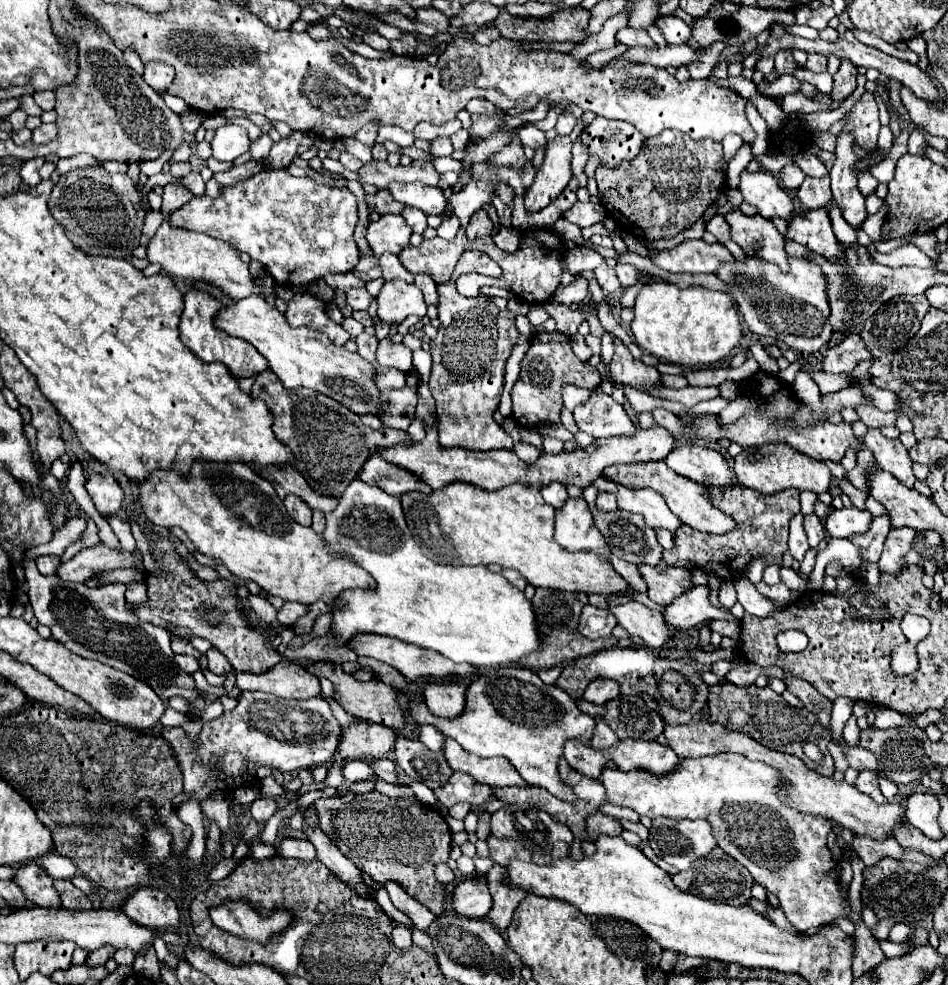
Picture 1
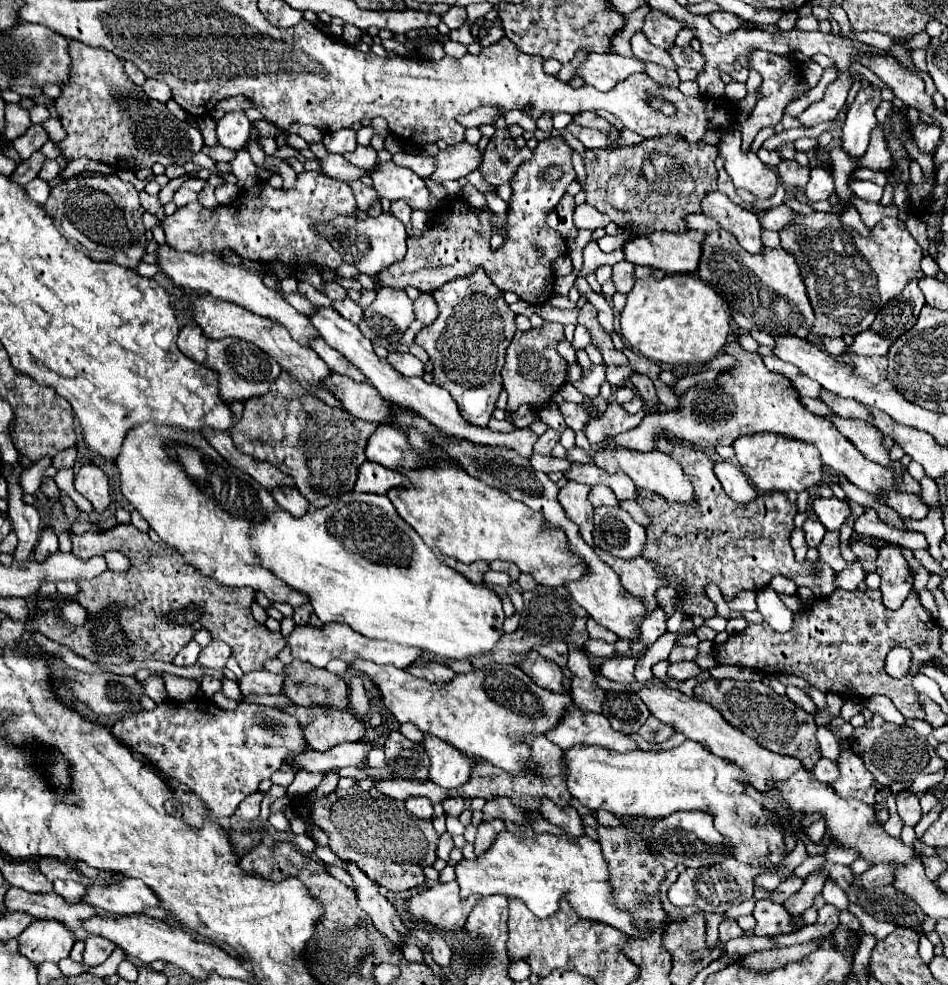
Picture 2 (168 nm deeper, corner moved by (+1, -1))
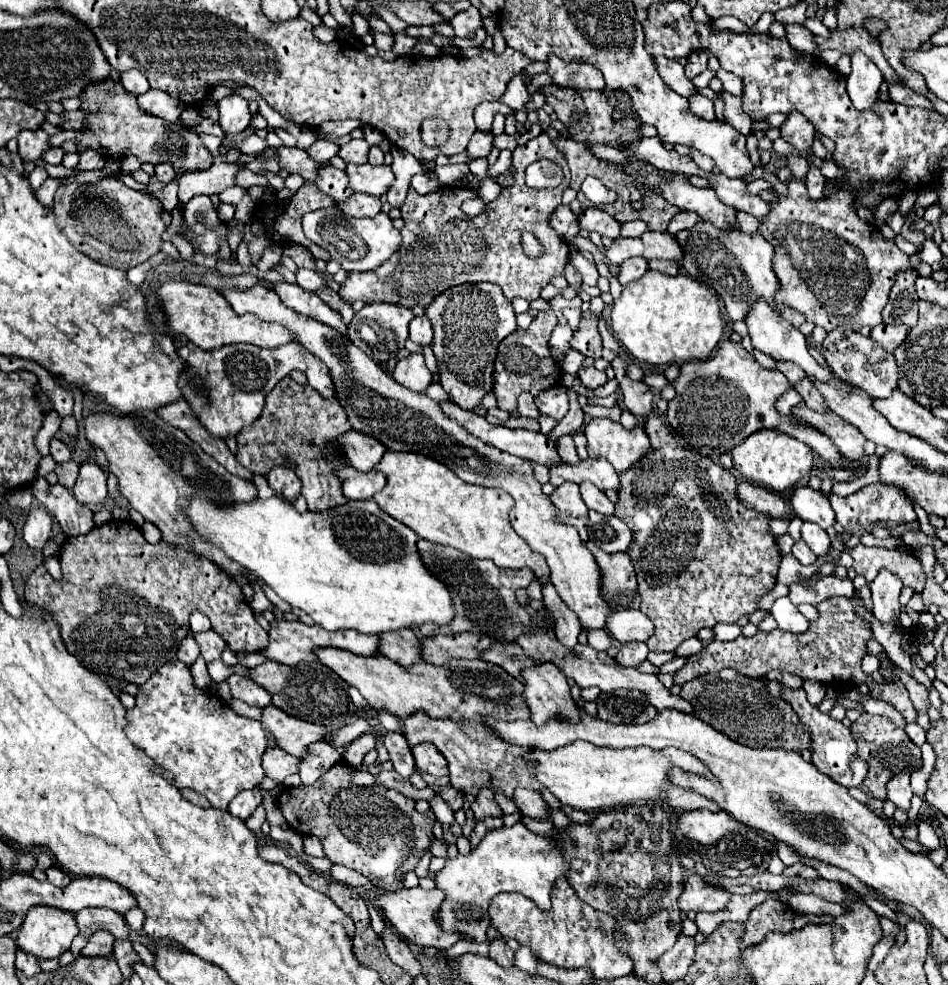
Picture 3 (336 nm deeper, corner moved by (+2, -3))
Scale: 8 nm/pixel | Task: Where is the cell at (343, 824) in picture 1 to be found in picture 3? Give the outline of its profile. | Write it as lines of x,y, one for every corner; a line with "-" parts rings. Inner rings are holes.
336,763
310,787
284,789
276,801
296,833
316,835
324,855
332,863
362,873
382,891
400,889
404,873
414,871
420,857
430,851
434,843
432,825
436,817
432,811
414,811
414,799
394,789
352,785
346,763

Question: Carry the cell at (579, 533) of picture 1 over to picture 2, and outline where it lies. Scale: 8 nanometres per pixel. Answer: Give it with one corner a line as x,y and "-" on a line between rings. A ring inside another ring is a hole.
567,481
559,491
559,501
571,521
581,529
581,537
593,547
593,505
587,499
591,487
577,481

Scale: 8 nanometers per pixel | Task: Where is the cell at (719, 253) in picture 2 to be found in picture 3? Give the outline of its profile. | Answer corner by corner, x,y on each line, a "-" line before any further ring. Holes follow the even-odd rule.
698,221
692,229
680,231
678,241
684,249
684,269
696,281
716,289
720,299
726,305
728,317
732,321
744,321
750,307
754,307
760,297
786,321
796,317
796,311
790,307
778,307
774,303
774,295
778,293
778,277
774,275
774,245
770,245
760,233
746,235
742,231
720,231
712,223

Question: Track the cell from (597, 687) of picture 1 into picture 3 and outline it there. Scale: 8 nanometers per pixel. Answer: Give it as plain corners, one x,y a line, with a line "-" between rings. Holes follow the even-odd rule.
626,643
620,647
618,655
616,655
616,663
622,667
638,667
642,661
646,661
648,655
648,647
646,643

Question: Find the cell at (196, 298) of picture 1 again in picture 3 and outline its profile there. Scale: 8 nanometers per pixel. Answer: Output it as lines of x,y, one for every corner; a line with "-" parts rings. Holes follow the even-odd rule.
186,343
184,347
178,349
178,355
188,361
188,365
196,375
202,375
204,395
198,395
194,389
186,385
190,379
190,371
180,379
182,389
190,407
202,421
202,425
214,437
220,437
220,439
224,439
226,435
236,435
244,425
254,423
254,419
258,419
258,415
262,413
266,395
292,369
300,369
308,377
308,383
322,397
334,399
334,381
330,379
330,371
326,369
326,365
314,355
310,355
306,349
302,351
302,345
298,347
296,343
282,345
276,349
260,349
256,345
222,345
210,351
204,351
194,343

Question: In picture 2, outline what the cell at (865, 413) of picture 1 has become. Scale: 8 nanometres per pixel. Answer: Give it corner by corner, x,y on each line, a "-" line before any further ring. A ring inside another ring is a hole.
821,389
821,397
819,397
833,413
845,417
845,419
863,419
867,423
871,423
871,415
867,413
867,409
853,399
843,399
843,397
835,397
833,393

